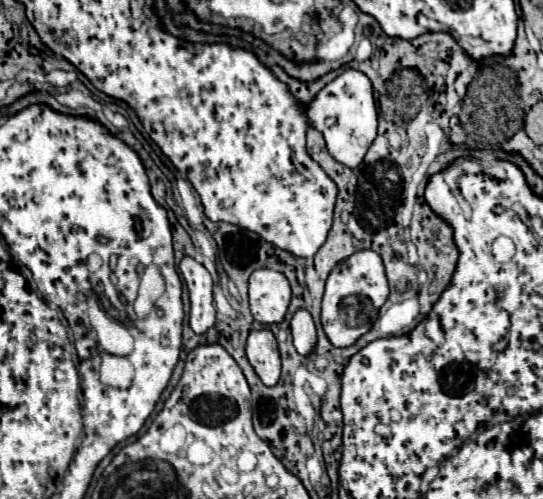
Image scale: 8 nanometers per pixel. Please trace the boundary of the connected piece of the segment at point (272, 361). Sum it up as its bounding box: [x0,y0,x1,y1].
[247,329,281,387]

